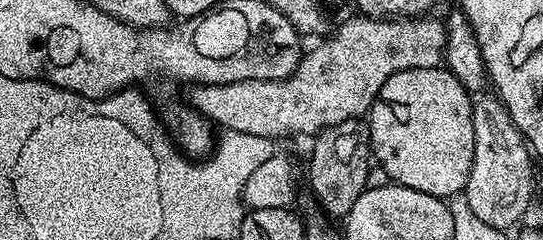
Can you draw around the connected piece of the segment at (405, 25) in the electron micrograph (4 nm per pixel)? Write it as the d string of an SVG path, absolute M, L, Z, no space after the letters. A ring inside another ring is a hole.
M356 17L349 19L341 28L322 38L314 51L306 50L301 63L287 79L252 79L215 85L202 83L188 88L188 106L205 116L210 124L225 131L251 133L255 137L267 137L280 141L284 135L316 136L324 127L339 125L348 119L361 119L373 106L382 85L400 71L407 69L431 69L445 61L445 24L439 18L418 17L416 19L371 19Z

